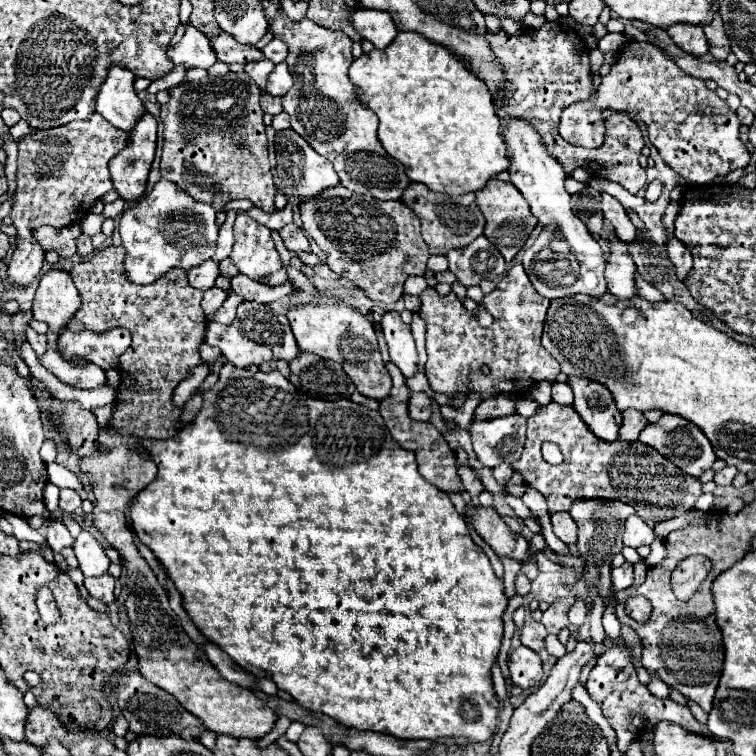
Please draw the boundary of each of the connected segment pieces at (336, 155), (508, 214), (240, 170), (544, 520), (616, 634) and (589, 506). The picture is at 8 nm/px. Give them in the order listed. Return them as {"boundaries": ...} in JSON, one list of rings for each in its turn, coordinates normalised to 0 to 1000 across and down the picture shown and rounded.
{"boundaries":[[[[373,13],[368,21],[357,29],[357,40],[365,50],[381,58],[384,71],[378,77],[378,85],[384,90],[384,98],[389,103],[389,114],[384,122],[373,130],[373,143],[384,153],[384,169],[394,175],[421,204],[434,209],[450,235],[450,243],[468,254],[489,254],[500,265],[529,265],[532,254],[542,243],[534,220],[513,206],[499,181],[500,156],[492,146],[479,143],[479,138],[468,127],[468,114],[460,103],[460,90],[466,85],[466,53],[455,42],[434,40],[413,26],[402,24],[397,29],[384,26]]],[[[653,235],[646,238],[643,246],[630,254],[630,267],[632,267],[632,275],[638,278],[638,283],[643,288],[640,312],[648,320],[653,320],[656,328],[661,331],[661,336],[667,339],[667,344],[675,347],[683,339],[683,333],[693,325],[693,320],[698,317],[698,312],[706,304],[706,299],[712,296],[712,291],[704,286],[701,272],[696,270],[688,251],[680,249],[675,241],[661,241]]],[[[302,98],[296,103],[267,103],[257,108],[241,108],[230,116],[222,116],[225,132],[214,140],[212,159],[217,164],[217,196],[212,228],[214,235],[233,241],[243,254],[249,254],[257,265],[278,270],[286,280],[291,280],[304,265],[325,262],[339,275],[349,280],[362,280],[362,259],[365,246],[357,230],[354,196],[352,196],[352,175],[347,164],[347,143],[344,143],[344,116],[325,98]]],[[[698,646],[696,653],[690,656],[690,664],[698,669],[701,680],[704,680],[704,683],[712,688],[712,693],[717,696],[717,709],[720,709],[722,720],[725,720],[733,730],[738,730],[738,733],[754,733],[754,730],[751,730],[751,722],[746,722],[746,720],[733,709],[733,704],[730,704],[728,677],[725,677],[725,672],[722,672],[722,661],[717,659],[717,653],[709,651],[706,646]]],[[[802,802],[802,810],[799,810],[799,833],[802,833],[802,841],[810,847],[810,849],[823,849],[823,836],[820,836],[820,823],[817,817],[812,815],[812,804],[810,802]]],[[[762,661],[754,683],[759,685],[765,696],[765,730],[775,743],[775,754],[780,759],[778,775],[787,775],[792,780],[795,792],[802,794],[810,778],[807,767],[807,749],[810,738],[823,728],[823,698],[831,683],[841,680],[833,667],[817,664],[817,661]]]]}

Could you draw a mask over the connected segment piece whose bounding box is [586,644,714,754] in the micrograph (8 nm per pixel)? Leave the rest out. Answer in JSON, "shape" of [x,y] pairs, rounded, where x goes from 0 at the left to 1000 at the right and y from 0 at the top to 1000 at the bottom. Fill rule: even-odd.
{"shape":[[[810,852],[794,870],[791,870],[791,878],[786,881],[786,886],[780,889],[778,899],[775,899],[775,913],[780,918],[780,923],[796,937],[802,952],[807,955],[807,960],[812,963],[815,968],[815,976],[817,976],[817,992],[823,997],[828,997],[831,987],[841,979],[847,979],[844,974],[844,955],[854,955],[857,960],[868,960],[870,955],[876,952],[884,952],[884,955],[892,955],[897,960],[902,960],[905,966],[910,968],[918,968],[918,971],[926,971],[926,974],[937,974],[937,976],[944,976],[937,963],[926,955],[921,955],[921,950],[915,947],[913,937],[905,937],[894,929],[889,929],[886,923],[881,926],[873,926],[868,921],[862,921],[857,915],[854,907],[849,907],[844,902],[844,894],[841,894],[841,886],[833,876],[833,862],[828,854],[823,852]]]}

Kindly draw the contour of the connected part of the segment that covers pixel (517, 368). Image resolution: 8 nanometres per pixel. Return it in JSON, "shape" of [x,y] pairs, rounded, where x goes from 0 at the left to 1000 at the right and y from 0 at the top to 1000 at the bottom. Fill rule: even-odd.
{"shape":[[[680,349],[667,362],[667,368],[659,373],[656,384],[648,386],[648,389],[640,389],[638,405],[653,421],[653,429],[648,434],[638,434],[632,429],[632,421],[630,421],[632,410],[619,413],[601,386],[595,386],[593,392],[582,392],[574,381],[563,381],[556,389],[556,399],[558,399],[558,405],[556,405],[553,415],[563,426],[563,466],[566,466],[563,497],[566,497],[566,505],[569,505],[574,519],[585,519],[593,526],[601,526],[606,521],[635,521],[635,526],[643,529],[643,526],[651,526],[656,521],[690,524],[690,521],[696,521],[696,516],[704,508],[717,505],[717,503],[735,505],[735,497],[741,495],[741,484],[714,455],[714,444],[717,444],[717,434],[720,434],[720,421],[722,421],[722,410],[725,410],[728,397],[714,392],[706,384],[706,378],[701,376],[690,349]],[[638,484],[646,484],[648,495],[640,495]]]}

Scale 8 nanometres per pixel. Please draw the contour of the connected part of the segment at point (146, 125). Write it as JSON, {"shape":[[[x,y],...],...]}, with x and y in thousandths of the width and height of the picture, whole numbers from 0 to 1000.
{"shape":[[[193,148],[193,153],[188,153],[188,159],[183,159],[183,164],[177,167],[177,175],[169,175],[167,196],[146,212],[146,230],[151,249],[156,251],[159,262],[164,262],[167,267],[177,267],[190,257],[204,201],[206,201],[206,159],[198,148]]]}

